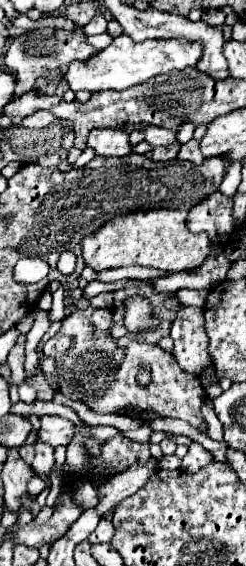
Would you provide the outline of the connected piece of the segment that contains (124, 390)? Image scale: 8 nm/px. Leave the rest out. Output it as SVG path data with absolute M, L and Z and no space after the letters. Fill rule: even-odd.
M136 294L124 300L124 326L130 334L128 340L122 338L122 342L114 342L114 338L108 338L108 330L112 326L112 314L106 308L82 308L74 310L62 320L60 330L44 344L44 354L52 356L56 360L56 368L60 374L60 386L62 394L80 400L88 404L94 412L100 414L112 414L116 410L136 410L136 412L156 412L158 416L166 418L180 418L186 420L190 426L204 424L202 418L202 404L206 400L206 392L200 384L200 378L194 374L186 374L176 362L174 356L164 352L156 344L138 342L136 334L146 332L140 330L140 314L146 314L154 318L152 306L148 298ZM138 366L150 366L152 382L150 386L142 388L136 382Z

